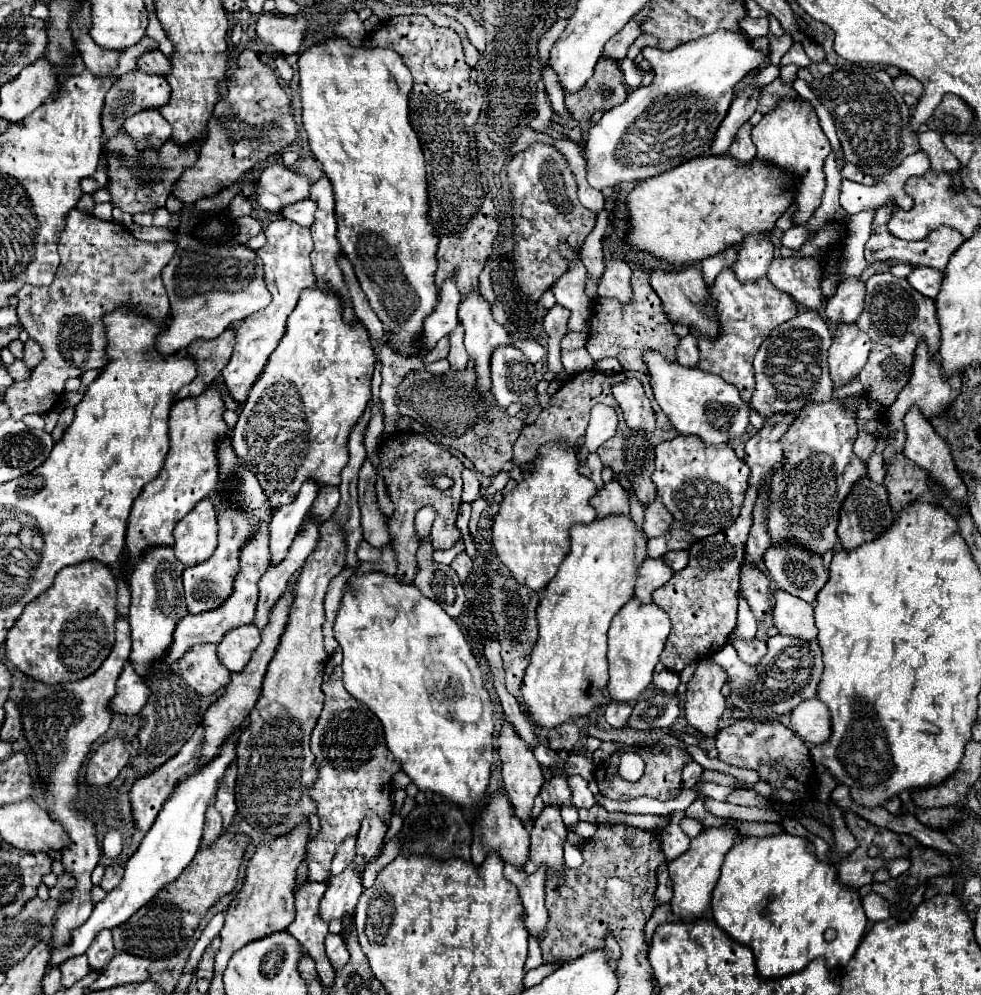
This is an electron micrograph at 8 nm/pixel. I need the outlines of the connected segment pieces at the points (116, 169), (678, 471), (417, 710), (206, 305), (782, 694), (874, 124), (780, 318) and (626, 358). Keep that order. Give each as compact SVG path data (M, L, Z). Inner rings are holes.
M125 133L125 137L121 137L117 145L113 145L113 153L109 153L107 173L109 173L109 191L111 191L113 205L131 215L165 207L173 183L181 177L181 173L189 165L193 165L193 161L197 161L197 153L199 153L199 143L193 143L191 147L183 149L175 145L171 139L157 153L153 151L137 153L137 149L133 149L133 141L129 141Z
M677 435L673 441L659 443L655 453L655 471L651 479L657 485L657 495L689 533L703 539L733 525L749 485L749 467L735 455L729 443L705 445L699 437Z
M369 571L365 575L355 573L347 581L347 587L343 589L339 611L335 617L333 631L335 631L335 639L339 641L339 645L343 649L343 683L345 683L345 689L357 701L369 705L369 709L373 709L373 713L379 717L379 721L383 723L383 729L385 729L387 747L401 761L401 769L411 777L411 781L421 791L435 791L435 793L443 795L445 799L459 803L465 809L473 809L473 805L477 805L485 795L485 789L489 785L489 771L493 765L493 705L491 705L491 697L489 697L487 689L483 687L477 659L475 659L469 643L465 641L465 635L461 633L459 625L455 623L455 619L449 617L437 601L421 595L421 591L415 589L413 583L401 583L401 581L397 581L397 577L391 577L391 575L385 575L379 571Z
M177 235L177 251L163 269L163 285L167 289L171 309L167 329L155 339L159 355L167 357L185 349L195 339L215 339L235 321L269 305L269 291L261 281L263 265L255 251L237 241L211 245L191 235Z
M781 633L775 637L769 637L769 651L759 661L759 665L755 667L745 665L729 645L721 649L721 665L727 671L727 677L729 677L727 681L731 685L729 695L727 695L729 703L735 709L753 715L755 721L777 719L781 715L789 715L801 701L815 699L819 679L823 673L821 647L817 639L805 641L805 639L789 637Z
M823 61L811 63L809 71L815 77L813 87L821 93L823 105L835 119L845 161L855 163L867 175L883 175L885 171L897 167L907 155L921 149L917 133L909 129L909 107L903 101L903 95L895 91L893 77L889 77L883 69L853 63L829 65Z
M723 269L715 283L709 287L709 301L713 305L713 309L717 311L717 319L719 319L719 337L717 339L709 339L703 333L691 333L697 343L699 343L699 367L719 375L721 379L725 379L727 383L735 385L739 389L739 395L745 403L751 401L753 397L753 389L755 389L755 377L753 377L753 357L757 353L757 349L761 347L761 343L765 341L765 337L769 337L769 333L793 319L797 315L797 303L783 291L775 289L765 277L753 283L743 283L735 277L735 273L731 269ZM727 315L739 315L739 319L731 321Z
M635 267L631 275L631 289L633 297L629 303L621 303L619 299L607 299L597 297L593 301L593 313L591 313L591 325L589 325L589 339L585 349L593 359L607 359L615 357L619 359L623 369L633 371L647 371L645 363L641 361L641 353L645 349L657 349L665 359L675 361L675 345L679 343L679 337L673 333L673 323L663 311L663 303L659 295L649 285L649 271L643 267Z

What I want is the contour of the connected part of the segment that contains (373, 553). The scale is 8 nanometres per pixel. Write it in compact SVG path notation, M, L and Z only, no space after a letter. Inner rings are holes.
M361 541L361 543L357 545L357 557L359 557L361 561L375 561L375 559L379 559L379 555L381 555L381 551L369 549L369 547L365 545L365 541Z

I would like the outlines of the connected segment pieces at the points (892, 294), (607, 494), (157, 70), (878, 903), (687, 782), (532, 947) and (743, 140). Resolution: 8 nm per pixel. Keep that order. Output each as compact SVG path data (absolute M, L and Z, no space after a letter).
M877 273L869 277L865 285L865 309L861 311L857 325L861 325L861 329L869 333L873 347L865 367L859 373L859 381L863 385L865 397L889 407L911 377L913 355L919 341L927 341L931 353L935 353L939 347L937 307L935 299L917 293L907 279L893 277L891 273Z
M613 479L605 483L593 497L591 505L597 511L597 517L607 517L607 515L621 515L629 513L629 495L625 489Z
M149 51L149 53L141 55L141 61L137 65L143 73L151 73L151 75L155 73L155 75L167 77L171 73L171 63L161 51Z
M871 891L869 895L863 897L863 909L867 913L869 921L879 921L879 919L887 919L889 917L889 903L885 897L881 897L879 893Z
M689 761L685 771L683 771L683 785L685 787L695 787L699 783L701 775L703 775L703 769L695 761Z
M529 937L529 955L527 955L527 963L525 963L525 971L531 971L535 967L541 965L541 949L539 949L539 939Z
M747 121L747 123L737 131L735 141L733 141L733 145L729 147L729 155L735 157L735 159L739 159L741 163L749 163L749 161L755 159L755 145L753 145L753 141L751 141L751 129L753 129L753 125Z

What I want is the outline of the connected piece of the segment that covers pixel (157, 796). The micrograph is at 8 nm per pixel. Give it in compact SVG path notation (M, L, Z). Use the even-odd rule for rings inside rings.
M203 725L197 727L197 733L189 739L189 743L185 743L181 747L181 753L177 753L177 757L173 757L173 761L165 763L157 773L151 773L149 777L141 777L133 783L133 787L129 789L129 803L131 803L131 813L133 813L133 821L135 827L143 833L149 831L149 827L153 825L157 813L161 811L163 803L169 799L169 795L173 793L177 781L181 781L183 777L187 777L189 773L193 773L195 763L199 761L199 751L201 751L201 741L203 741Z

